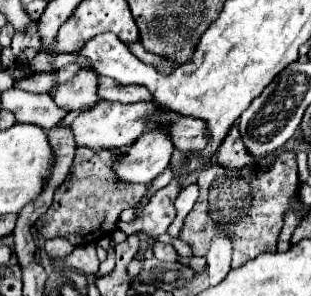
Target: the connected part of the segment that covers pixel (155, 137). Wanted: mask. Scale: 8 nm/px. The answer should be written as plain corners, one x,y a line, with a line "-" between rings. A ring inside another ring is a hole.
150,127
132,147
128,147
114,165
114,171
118,179
128,183
148,183
168,167
172,151
170,131
154,131

